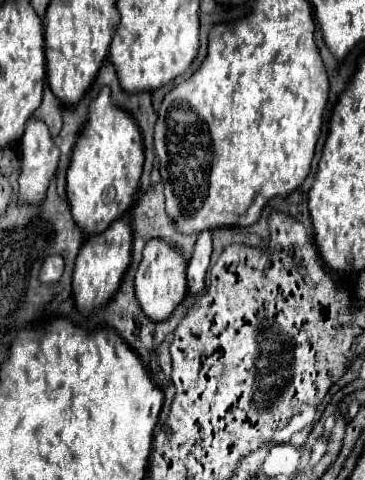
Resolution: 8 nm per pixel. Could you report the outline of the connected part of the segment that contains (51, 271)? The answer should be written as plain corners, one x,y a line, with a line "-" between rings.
49,256
45,258
43,262
43,270
39,274
39,280
43,284
49,284
49,282
57,282
63,274
63,258
61,256

